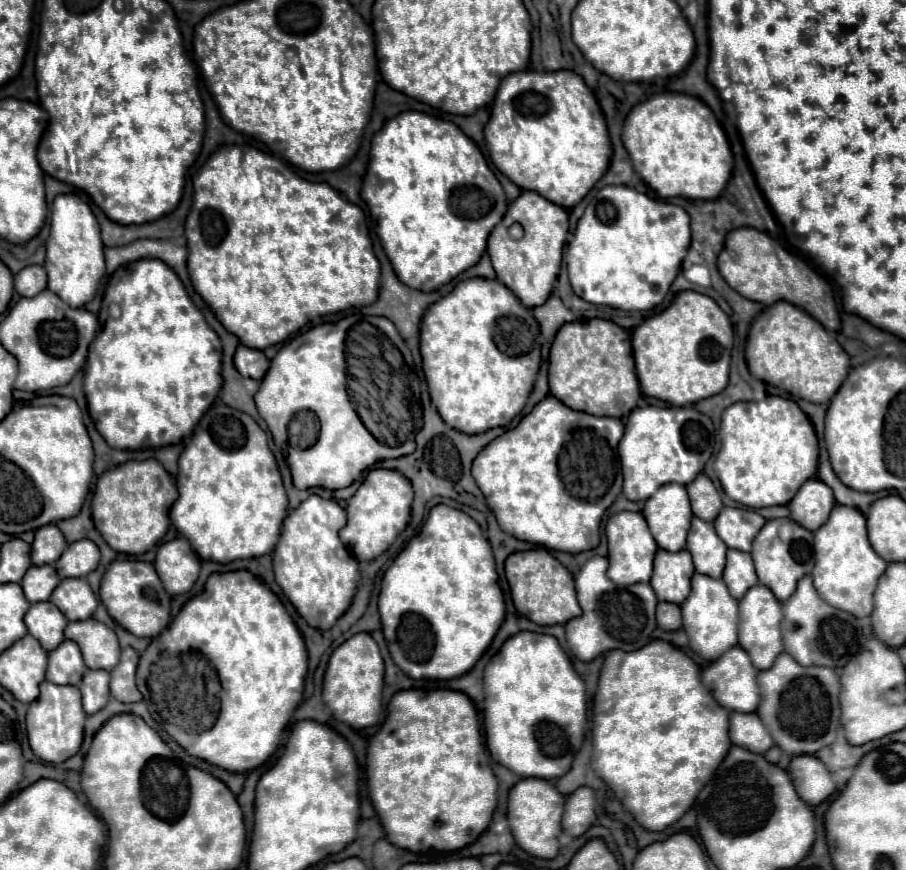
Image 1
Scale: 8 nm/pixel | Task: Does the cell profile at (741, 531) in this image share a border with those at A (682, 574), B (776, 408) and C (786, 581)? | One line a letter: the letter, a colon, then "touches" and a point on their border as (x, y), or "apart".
A: apart
B: touches (749, 508)
C: touches (757, 534)

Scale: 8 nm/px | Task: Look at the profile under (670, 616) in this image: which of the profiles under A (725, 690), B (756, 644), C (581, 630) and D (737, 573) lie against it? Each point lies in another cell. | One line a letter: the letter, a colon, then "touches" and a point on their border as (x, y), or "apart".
A: apart
B: apart
C: touches (654, 613)
D: apart

